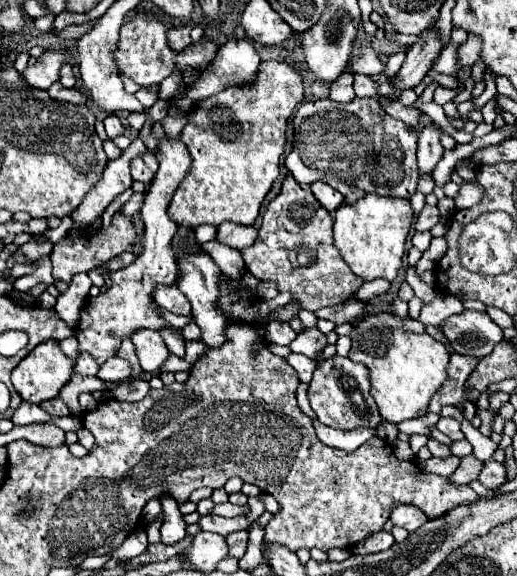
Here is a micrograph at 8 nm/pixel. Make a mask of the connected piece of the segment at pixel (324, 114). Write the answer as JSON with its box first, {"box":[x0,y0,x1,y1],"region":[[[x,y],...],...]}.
{"box":[285,99,421,201],"region":[[[331,99],[307,101],[299,107],[295,119],[293,149],[285,159],[299,185],[325,181],[343,193],[345,201],[357,201],[367,193],[405,197],[417,191],[417,135],[421,127],[409,131],[403,121],[383,111],[377,99],[353,99],[351,103],[335,103]]]}

